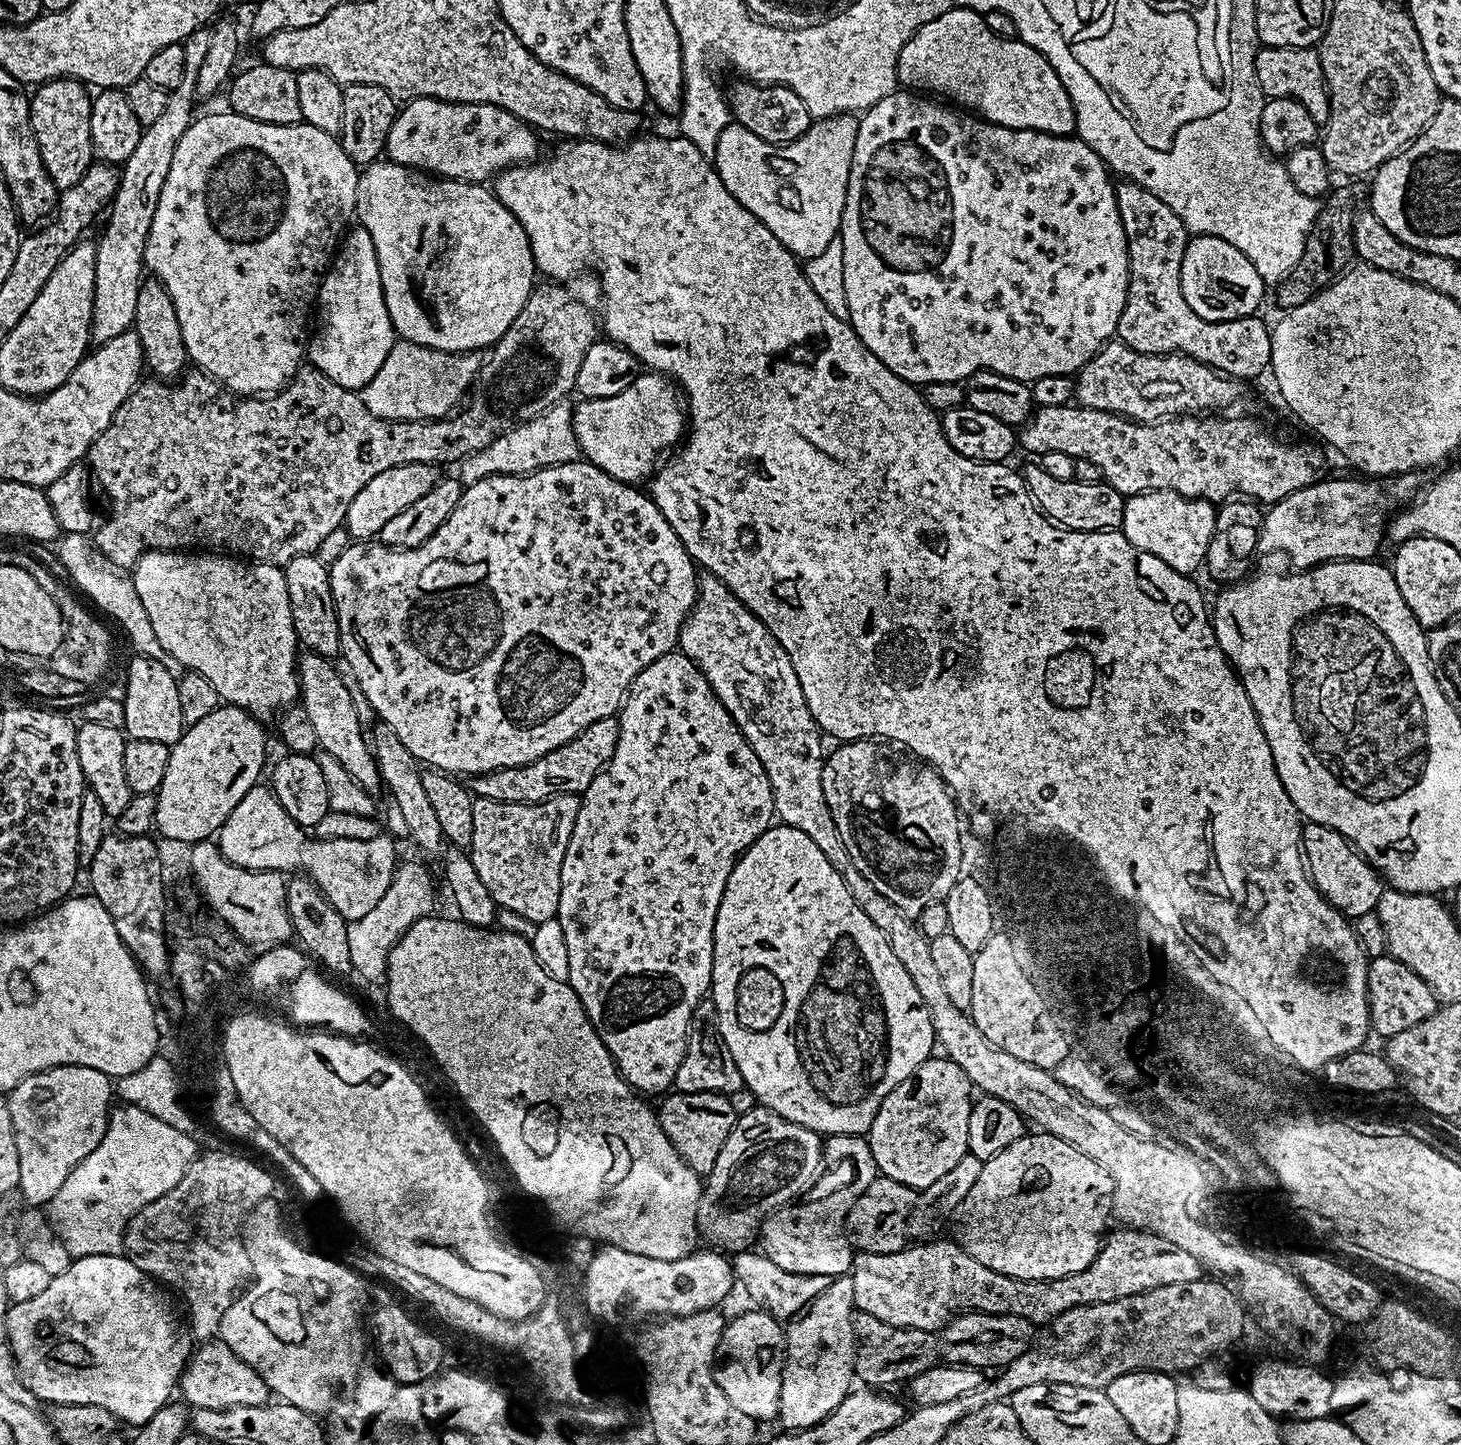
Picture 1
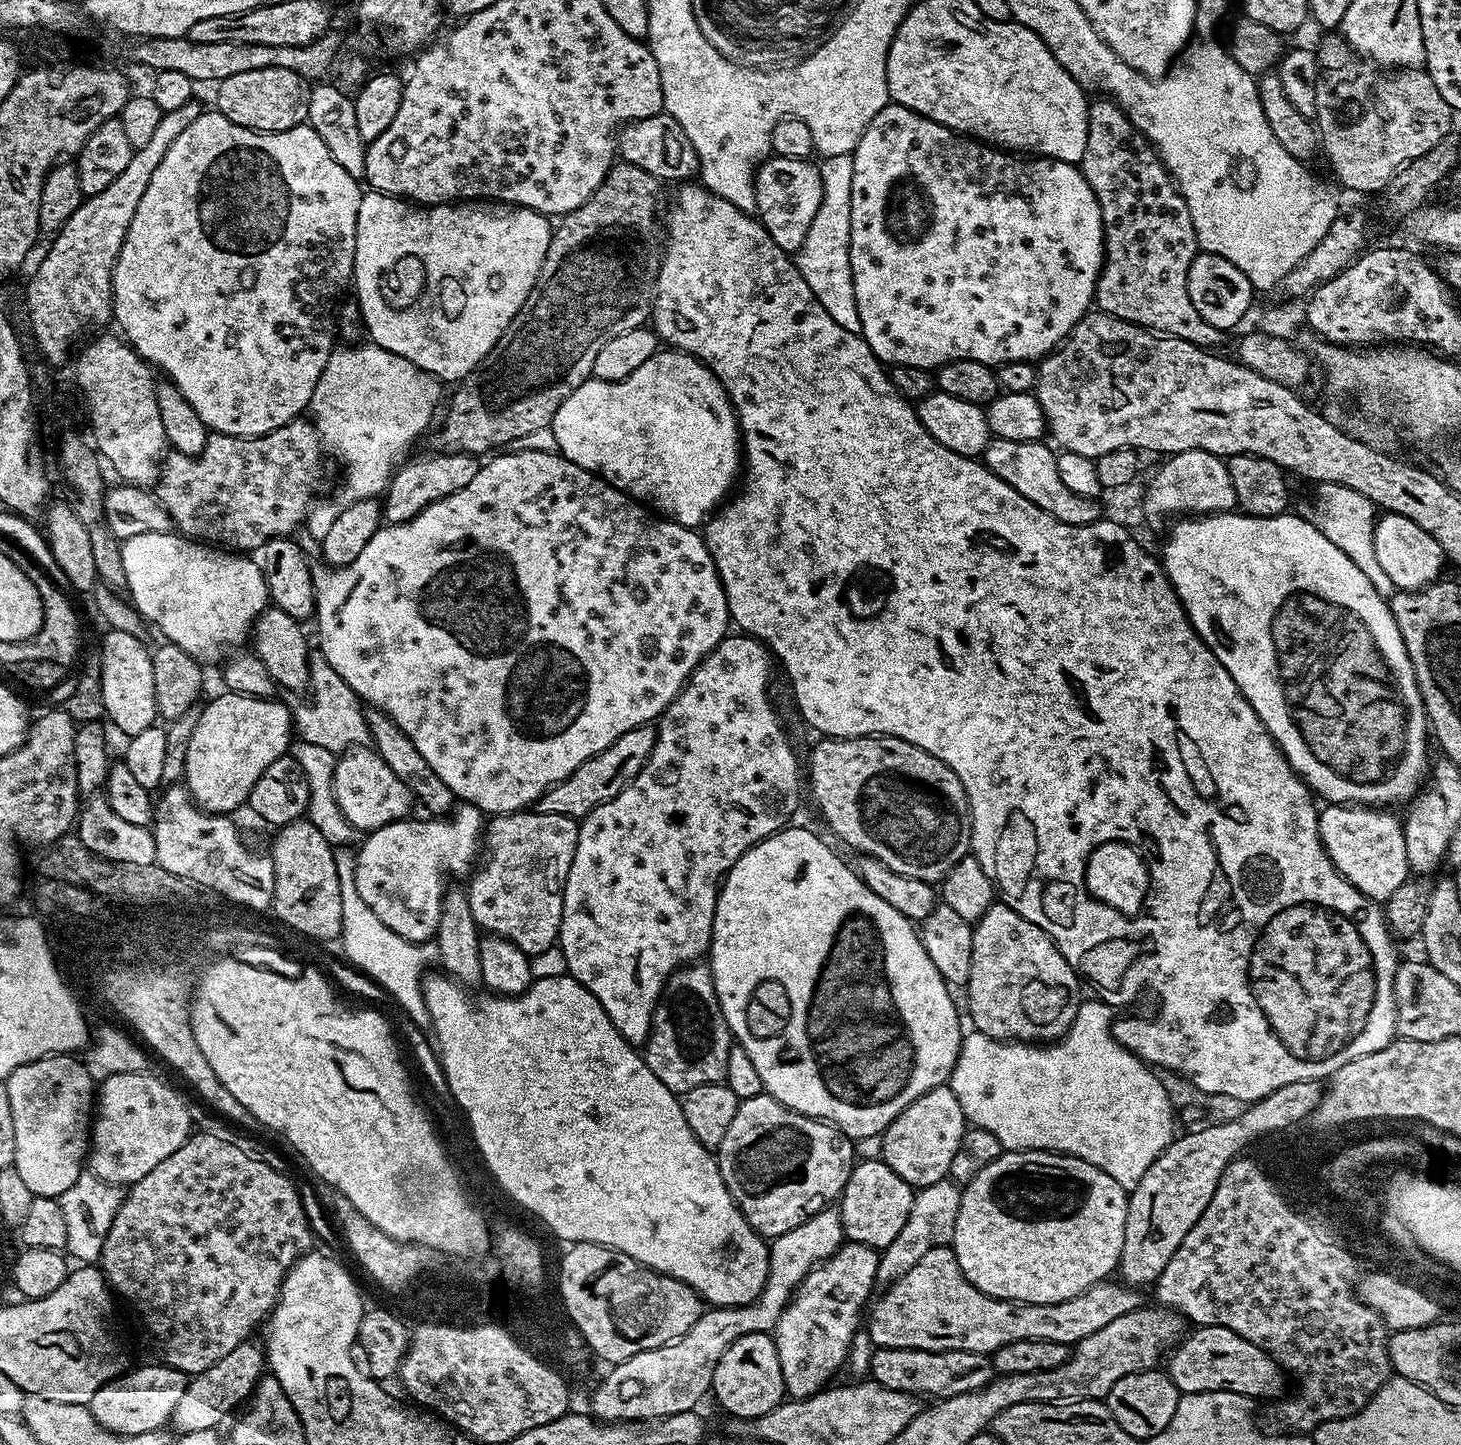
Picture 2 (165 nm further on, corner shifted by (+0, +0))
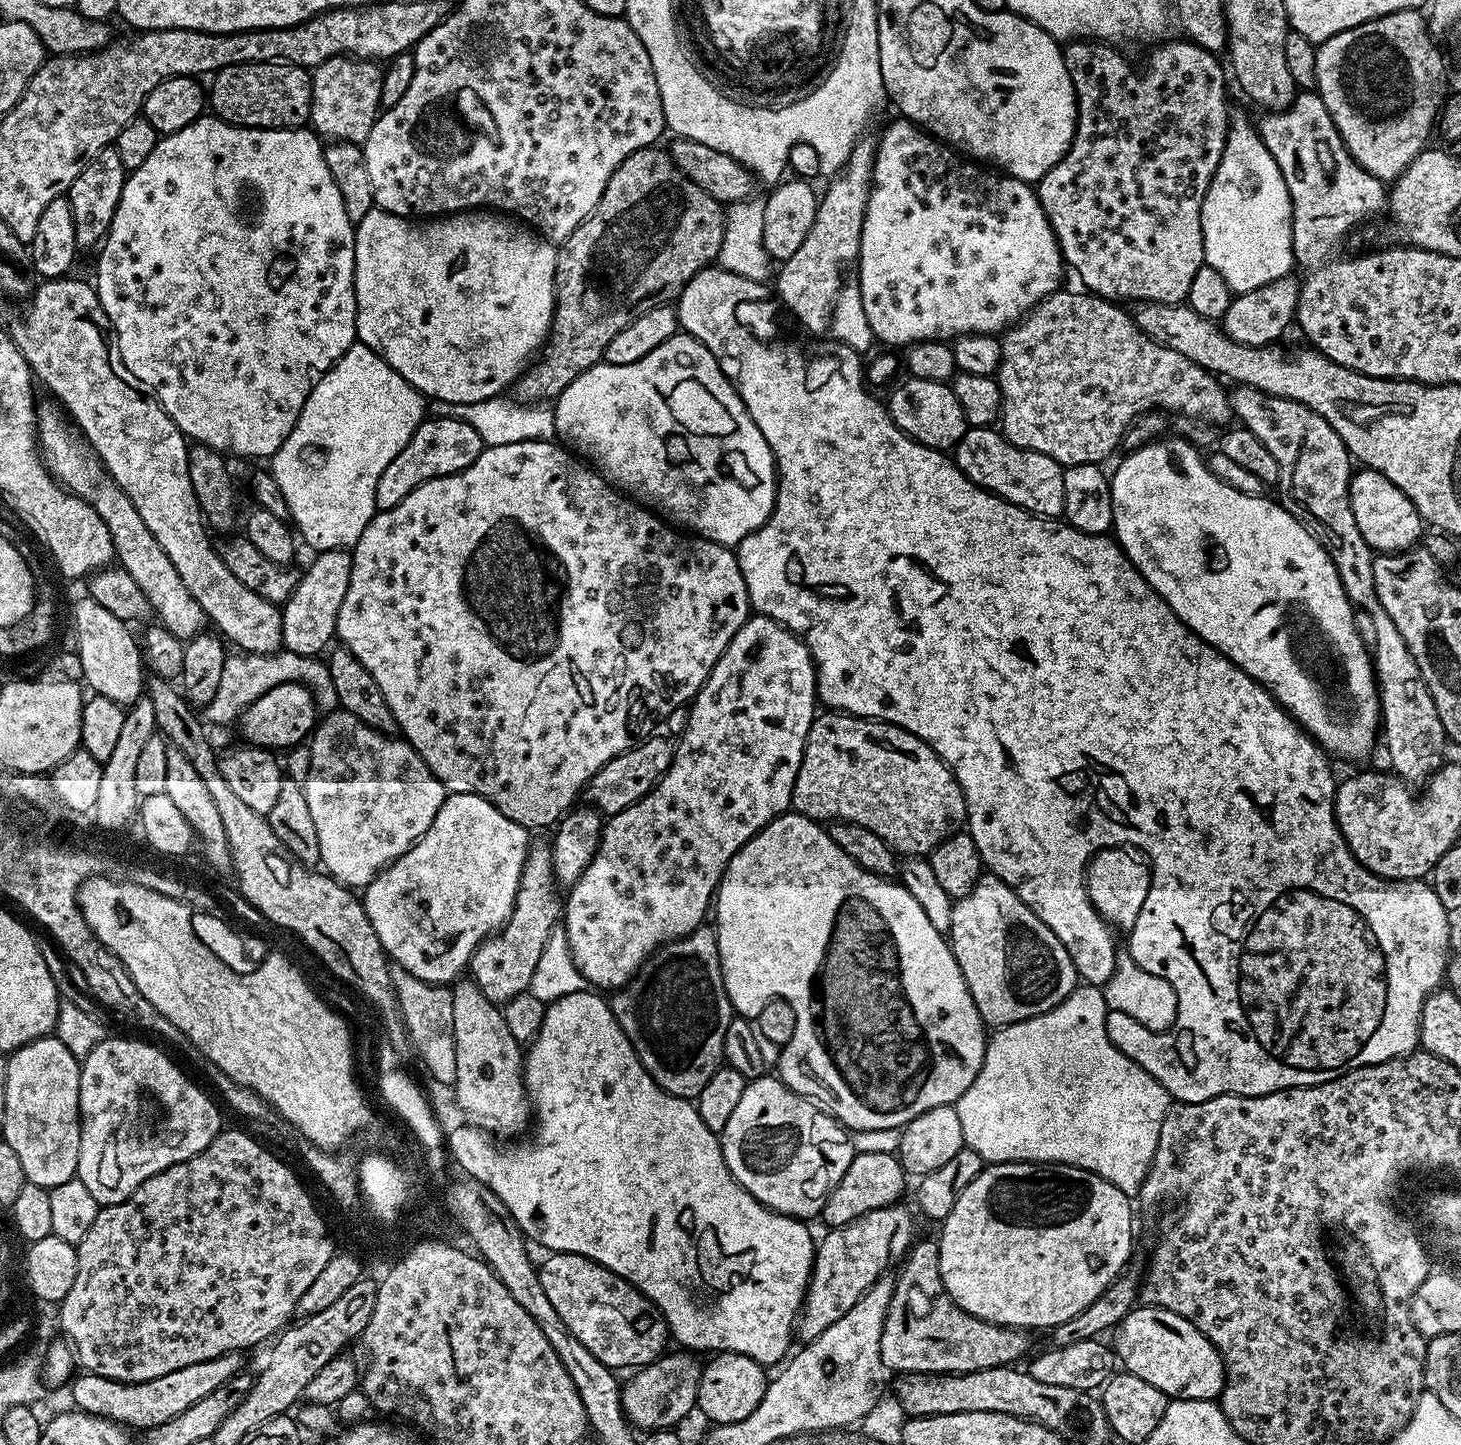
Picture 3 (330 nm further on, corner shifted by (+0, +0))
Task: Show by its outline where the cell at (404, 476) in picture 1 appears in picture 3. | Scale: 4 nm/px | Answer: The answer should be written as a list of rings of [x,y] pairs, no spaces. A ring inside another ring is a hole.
[[[343,548],[318,552],[311,558],[312,565],[300,572],[294,594],[282,605],[283,647],[302,656],[320,656],[333,643],[338,610],[342,610],[342,598],[346,598],[352,569],[351,551]]]

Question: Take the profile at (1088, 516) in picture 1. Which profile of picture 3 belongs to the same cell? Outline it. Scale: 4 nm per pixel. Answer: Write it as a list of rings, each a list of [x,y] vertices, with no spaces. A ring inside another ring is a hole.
[[[969,427],[954,449],[957,466],[978,487],[1008,500],[1033,516],[1060,518],[1064,515],[1063,476],[1065,465],[1041,452],[1014,446],[995,427]]]

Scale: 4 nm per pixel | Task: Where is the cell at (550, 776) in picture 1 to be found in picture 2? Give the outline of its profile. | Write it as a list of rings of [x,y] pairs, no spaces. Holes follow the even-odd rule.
[[[643,724],[618,738],[606,750],[591,756],[574,774],[570,774],[562,782],[551,785],[548,791],[536,801],[534,808],[537,812],[546,814],[566,814],[583,818],[589,816],[602,802],[610,802],[624,787],[642,770],[644,763],[650,758],[656,741],[656,724]]]

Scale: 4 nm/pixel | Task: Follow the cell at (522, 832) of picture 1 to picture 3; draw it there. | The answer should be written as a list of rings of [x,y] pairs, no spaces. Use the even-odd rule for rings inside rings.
[[[533,843],[528,849],[528,857],[522,870],[514,910],[499,932],[493,932],[483,940],[472,955],[470,965],[471,979],[490,998],[490,1002],[501,1006],[528,991],[530,978],[534,978],[534,966],[542,958],[542,946],[550,938],[562,916],[562,896],[558,893],[552,849],[547,843]]]

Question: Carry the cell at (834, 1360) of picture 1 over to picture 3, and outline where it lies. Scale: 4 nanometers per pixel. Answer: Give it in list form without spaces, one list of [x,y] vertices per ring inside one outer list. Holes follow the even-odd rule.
[[[897,1202],[890,1206],[882,1206],[878,1210],[870,1210],[870,1214],[862,1214],[854,1222],[843,1224],[840,1228],[833,1228],[825,1231],[824,1237],[819,1237],[816,1246],[816,1257],[812,1259],[812,1277],[808,1280],[808,1293],[804,1296],[804,1303],[798,1317],[798,1336],[801,1341],[807,1342],[818,1338],[826,1326],[834,1326],[874,1282],[885,1275],[888,1259],[892,1256],[892,1240],[896,1240],[896,1248],[900,1254],[907,1253],[913,1243],[912,1216],[903,1208],[903,1203]]]

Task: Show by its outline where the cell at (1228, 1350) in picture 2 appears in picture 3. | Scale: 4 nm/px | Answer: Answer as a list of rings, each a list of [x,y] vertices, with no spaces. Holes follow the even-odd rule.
[[[1137,1306],[1116,1325],[1115,1336],[1114,1352],[1123,1371],[1134,1373],[1142,1382],[1150,1382],[1150,1386],[1158,1386],[1158,1390],[1173,1400],[1216,1400],[1224,1389],[1224,1363],[1218,1350],[1186,1318],[1170,1310]]]

